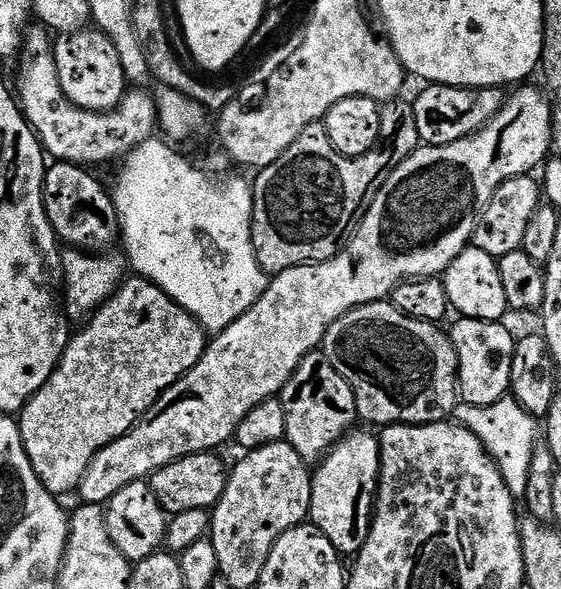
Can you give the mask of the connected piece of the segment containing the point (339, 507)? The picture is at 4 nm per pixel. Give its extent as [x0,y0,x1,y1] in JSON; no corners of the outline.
[310,432,379,554]

